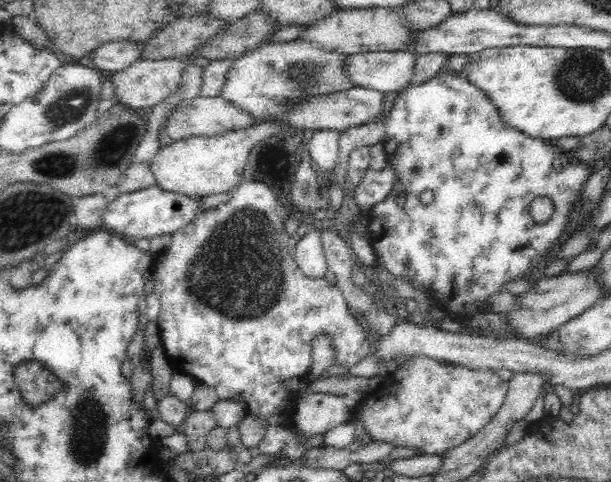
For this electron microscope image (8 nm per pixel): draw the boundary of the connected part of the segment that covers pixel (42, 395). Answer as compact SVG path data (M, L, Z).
M27 361L18 366L17 382L20 396L30 408L40 407L65 388L52 372L37 361Z

